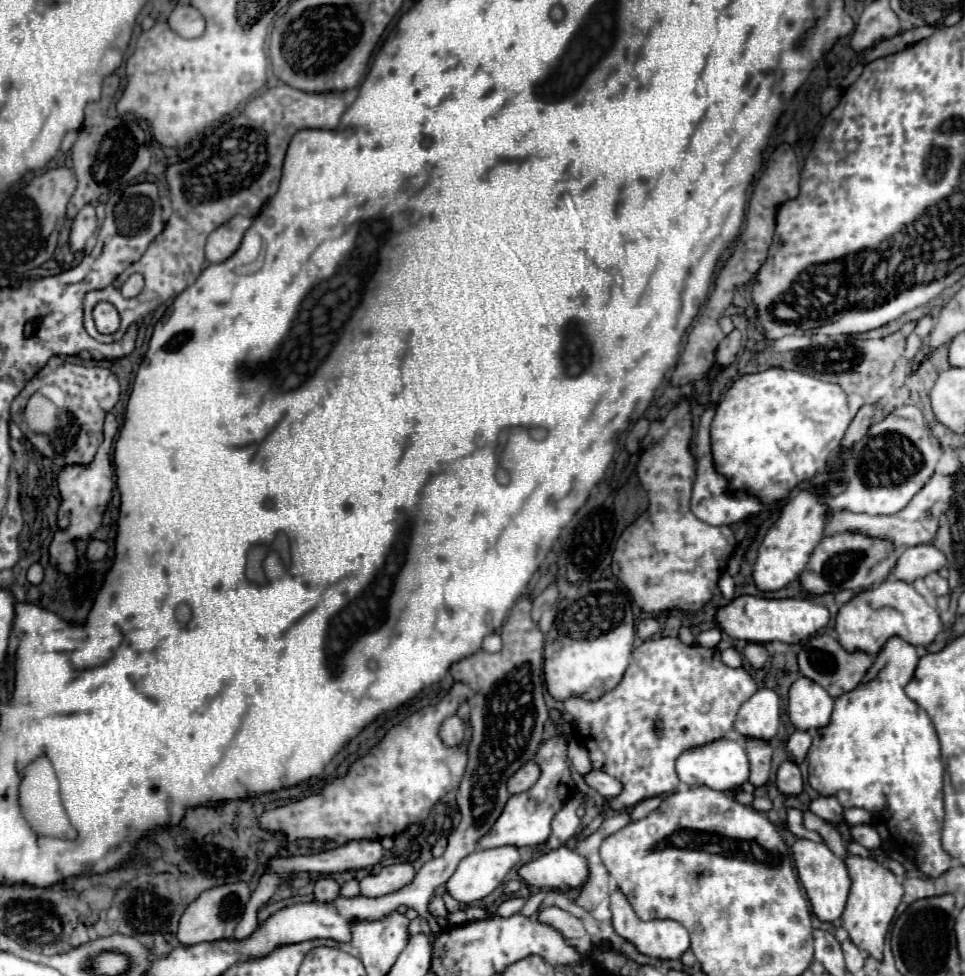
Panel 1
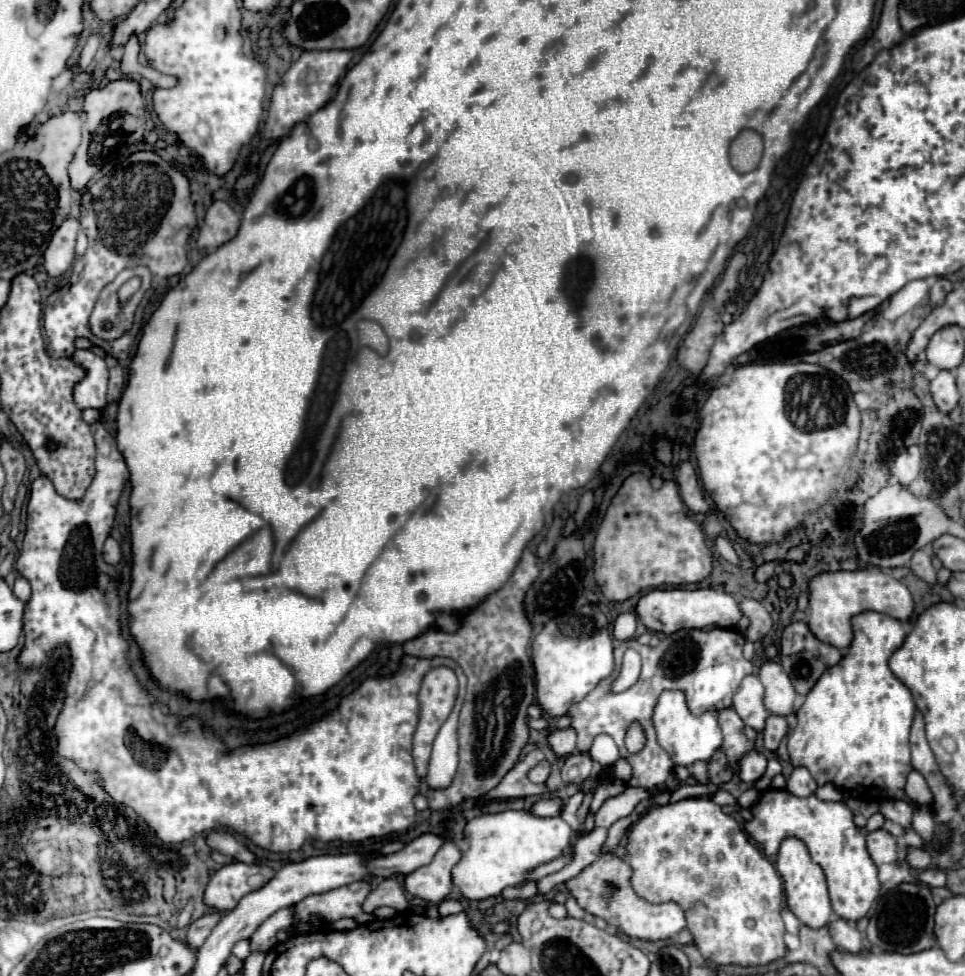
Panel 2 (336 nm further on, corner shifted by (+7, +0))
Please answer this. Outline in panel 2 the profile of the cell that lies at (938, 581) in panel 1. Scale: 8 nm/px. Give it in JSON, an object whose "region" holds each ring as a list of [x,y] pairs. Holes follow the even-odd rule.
{"region":[[[919,549],[911,563],[909,563],[909,569],[923,581],[927,583],[935,583],[935,569],[933,569],[933,563],[931,563],[931,555],[927,549]]]}

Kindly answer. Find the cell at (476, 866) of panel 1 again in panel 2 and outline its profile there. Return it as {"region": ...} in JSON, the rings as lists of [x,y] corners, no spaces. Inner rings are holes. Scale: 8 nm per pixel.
{"region":[[[449,841],[449,845],[443,845],[441,853],[437,853],[437,857],[429,865],[407,875],[405,879],[407,893],[427,903],[441,903],[453,891],[451,871],[461,861],[461,857],[463,857],[461,849]]]}

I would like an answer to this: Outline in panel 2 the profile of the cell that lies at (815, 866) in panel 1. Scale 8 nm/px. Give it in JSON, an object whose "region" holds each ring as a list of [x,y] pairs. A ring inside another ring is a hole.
{"region":[[[785,839],[781,843],[779,855],[777,855],[777,863],[775,863],[779,875],[783,877],[785,883],[785,895],[787,895],[787,907],[797,915],[797,919],[813,929],[825,927],[831,919],[831,901],[829,901],[829,891],[827,891],[827,879],[823,869],[813,863],[807,845],[801,839]]]}

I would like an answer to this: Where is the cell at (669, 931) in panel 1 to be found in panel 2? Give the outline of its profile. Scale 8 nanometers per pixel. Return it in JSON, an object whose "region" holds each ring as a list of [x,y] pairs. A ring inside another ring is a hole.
{"region":[[[605,853],[599,855],[599,859],[583,869],[577,877],[567,881],[571,895],[577,899],[577,903],[589,911],[591,915],[603,917],[617,929],[621,929],[625,935],[633,939],[643,939],[643,941],[665,941],[677,935],[685,927],[685,915],[683,909],[677,903],[647,903],[641,897],[633,893],[633,887],[629,883],[629,865],[627,861]]]}

